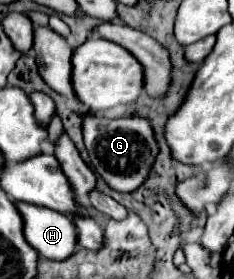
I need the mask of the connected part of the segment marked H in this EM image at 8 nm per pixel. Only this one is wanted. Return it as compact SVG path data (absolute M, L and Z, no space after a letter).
M16 203L22 217L22 231L26 241L46 259L66 259L76 251L76 231L66 215L56 215L48 207L32 207L30 203Z

